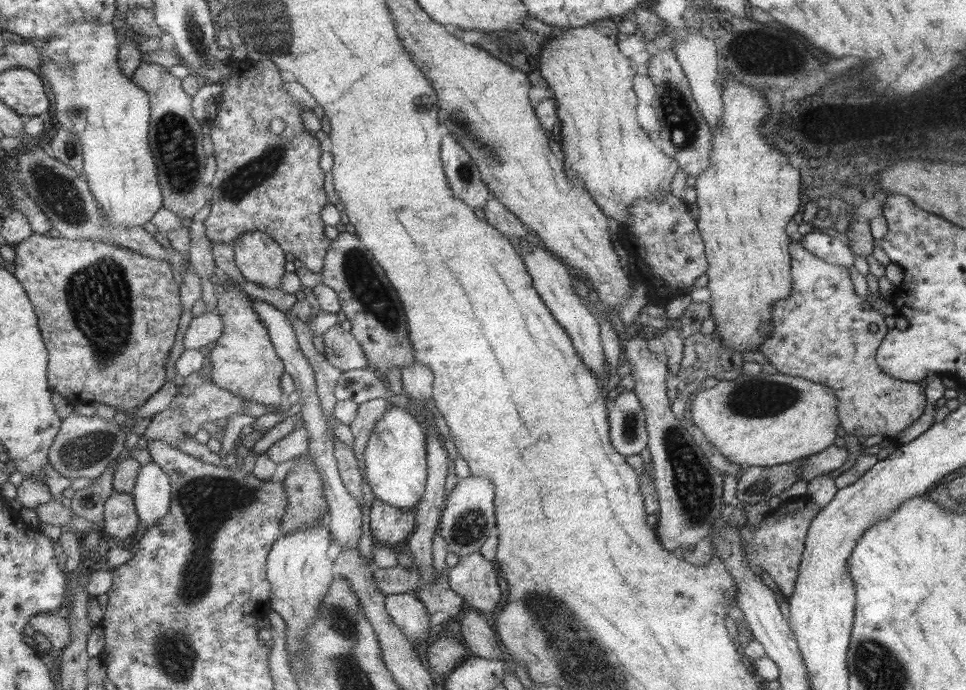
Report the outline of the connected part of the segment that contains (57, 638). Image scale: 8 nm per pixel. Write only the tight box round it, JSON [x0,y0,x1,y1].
[30,613,73,651]

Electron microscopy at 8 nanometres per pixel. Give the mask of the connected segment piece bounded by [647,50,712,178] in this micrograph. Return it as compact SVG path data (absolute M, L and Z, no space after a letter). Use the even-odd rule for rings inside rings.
M663 50L651 56L647 63L647 76L654 86L650 108L653 108L658 120L659 130L655 136L661 150L664 150L669 158L677 159L684 173L696 178L707 170L710 163L708 158L712 149L711 128L697 109L697 103L693 101L689 90L690 86L687 86L687 79L671 50Z

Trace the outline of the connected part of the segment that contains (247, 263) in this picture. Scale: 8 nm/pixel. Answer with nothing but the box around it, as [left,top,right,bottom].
[235,230,285,288]

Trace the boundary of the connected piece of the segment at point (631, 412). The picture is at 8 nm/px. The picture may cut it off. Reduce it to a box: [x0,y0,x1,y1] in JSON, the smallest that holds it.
[609,391,646,456]

